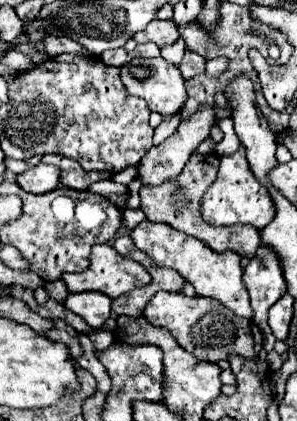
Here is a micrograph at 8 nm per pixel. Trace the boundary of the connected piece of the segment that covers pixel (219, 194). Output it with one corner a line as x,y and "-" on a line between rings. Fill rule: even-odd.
240,148
232,156
220,158
218,178
212,182
208,192
202,198
202,218
210,226
230,226
230,224
252,224
254,228
262,230
266,224
272,222
276,214
272,196
268,188
258,184
256,176
250,172
250,164
246,160
246,150

